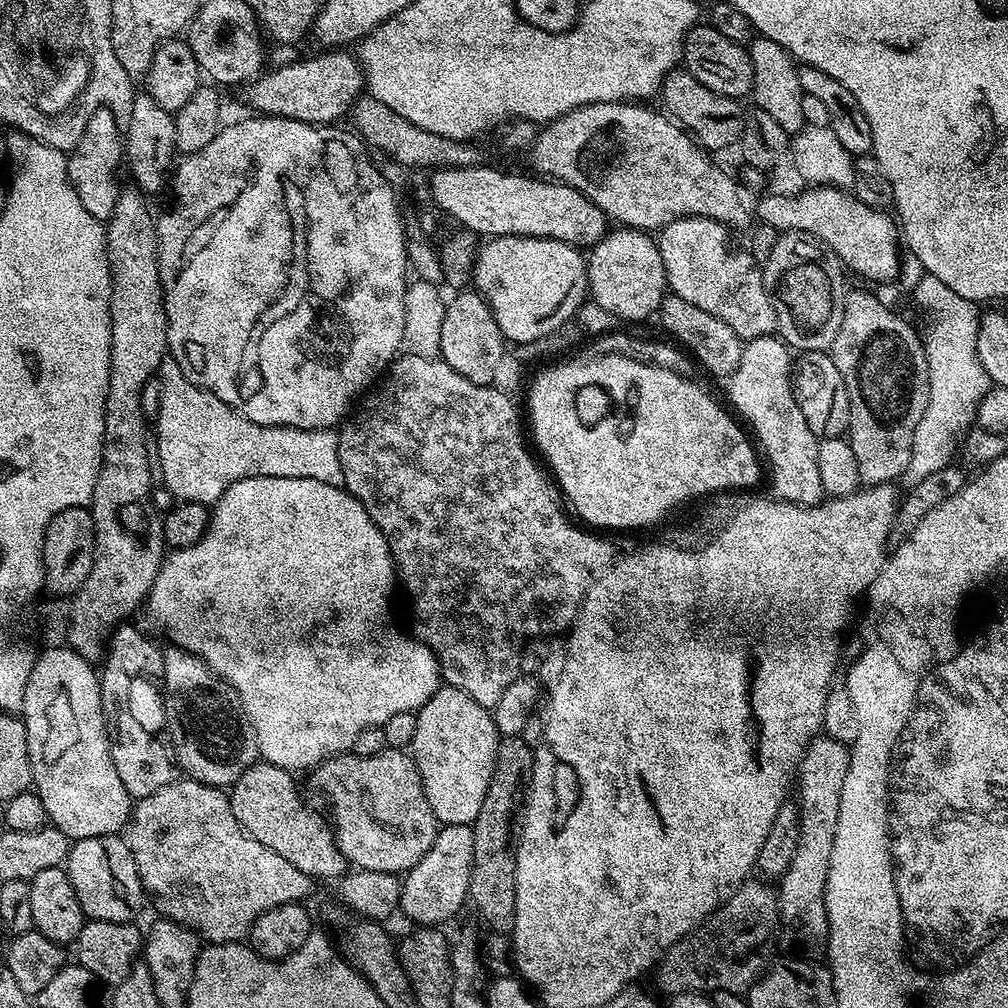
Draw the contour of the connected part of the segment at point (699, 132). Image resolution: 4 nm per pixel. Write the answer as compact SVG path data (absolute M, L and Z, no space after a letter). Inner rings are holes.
M687 70L669 72L662 81L663 92L665 104L663 107L667 115L689 133L701 148L716 154L719 148L728 148L731 144L732 147L739 145L746 117L746 109L740 105L743 103L739 99L714 94L714 90L702 86L702 82L698 82L698 78L694 78L694 74L690 74Z

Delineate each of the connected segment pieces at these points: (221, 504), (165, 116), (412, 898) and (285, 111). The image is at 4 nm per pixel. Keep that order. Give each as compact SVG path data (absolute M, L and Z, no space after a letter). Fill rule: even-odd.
M251 476L235 480L211 505L208 528L196 542L185 548L171 549L161 560L152 589L146 597L146 609L148 608L149 622L158 631L165 632L175 647L193 652L200 660L208 663L208 668L214 675L221 676L232 687L244 719L256 736L259 755L267 763L289 770L312 770L331 756L339 756L351 750L354 738L358 738L362 730L379 728L394 718L394 714L416 712L431 700L432 695L441 691L442 681L436 655L415 635L396 628L388 613L388 591L392 588L392 580L394 584L390 546L358 498L354 498L343 487L318 482L314 478Z
M136 94L132 98L132 110L126 117L126 135L122 140L122 152L126 157L126 168L132 171L136 179L135 187L144 194L160 192L164 183L169 183L170 173L174 168L174 159L177 155L174 142L174 116L173 113L162 110L154 98L146 94Z
M446 824L443 825L437 831L436 841L434 842L434 846L430 846L430 850L424 857L420 859L417 864L410 869L408 872L403 873L402 883L400 885L400 906L399 911L401 913L405 912L406 915L409 916L410 919L413 920L413 925L416 926L440 926L443 925L443 920L448 920L452 915L455 914L456 911L459 910L463 904L466 904L468 900L468 887L470 886L470 874L472 873L472 863L474 862L474 834L472 833L472 825L471 824Z
M324 50L321 56L312 56L309 60L296 60L293 64L284 64L281 68L276 68L273 72L265 71L251 85L252 93L248 100L256 107L255 111L269 116L281 116L290 118L298 122L307 124L335 125L340 115L347 113L352 105L360 99L366 88L364 70L360 66L360 61L355 55L352 56L348 50Z

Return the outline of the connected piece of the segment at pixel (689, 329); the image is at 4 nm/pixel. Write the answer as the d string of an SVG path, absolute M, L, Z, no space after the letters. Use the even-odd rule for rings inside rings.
M668 294L660 304L658 319L661 326L669 332L667 335L679 347L687 350L693 361L699 367L701 364L710 375L731 378L738 370L738 362L742 362L745 341L741 340L738 334L734 334L734 330L730 330L730 326L726 326L722 318L714 318L714 314L706 314L706 310L686 302L686 298Z

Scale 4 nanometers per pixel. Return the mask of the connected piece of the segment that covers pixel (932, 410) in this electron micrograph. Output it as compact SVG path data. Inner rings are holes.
M923 273L921 279L914 288L914 300L922 308L927 308L930 312L930 328L924 336L924 362L928 364L926 379L928 381L928 400L926 410L918 427L914 432L914 446L911 447L910 466L906 466L900 482L905 489L913 488L922 482L927 475L934 474L942 467L953 463L955 454L963 445L964 437L971 431L979 404L991 390L992 383L989 375L985 373L985 368L981 364L981 359L977 354L977 336L980 329L981 313L975 301L962 298L960 294L955 294L954 290L939 281L934 275Z

